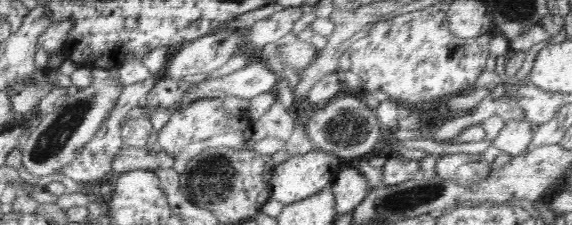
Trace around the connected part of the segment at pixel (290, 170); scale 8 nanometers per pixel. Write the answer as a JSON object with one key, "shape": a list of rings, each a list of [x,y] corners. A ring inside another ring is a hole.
{"shape":[[[313,148],[305,154],[281,156],[272,175],[272,194],[270,197],[280,201],[285,206],[302,199],[307,199],[324,188],[328,188],[336,175],[343,168],[343,158],[334,153]]]}

